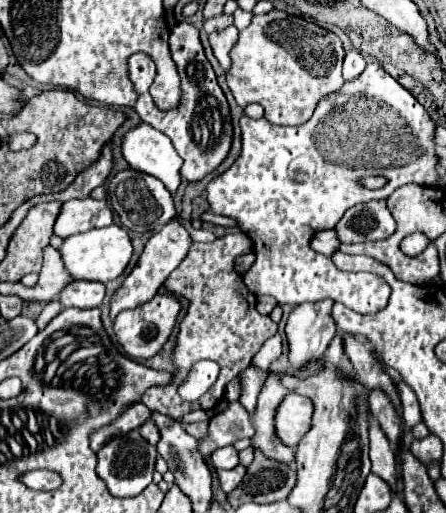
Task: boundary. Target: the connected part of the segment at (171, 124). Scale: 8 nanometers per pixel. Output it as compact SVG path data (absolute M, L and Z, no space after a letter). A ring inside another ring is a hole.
M181 21L171 29L169 39L171 39L173 61L175 61L175 65L179 69L179 77L181 77L181 101L173 111L159 111L155 107L155 101L149 95L149 87L156 75L156 67L149 56L144 53L131 55L129 75L135 85L135 91L139 93L135 111L139 113L139 117L145 123L163 131L171 139L173 147L177 149L177 153L183 159L181 177L193 183L193 181L203 179L207 173L215 171L217 165L227 157L229 147L231 147L233 129L231 129L227 99L225 99L221 87L217 85L217 77L215 77L215 71L211 69L211 63L205 57L197 27L191 25L189 21Z

